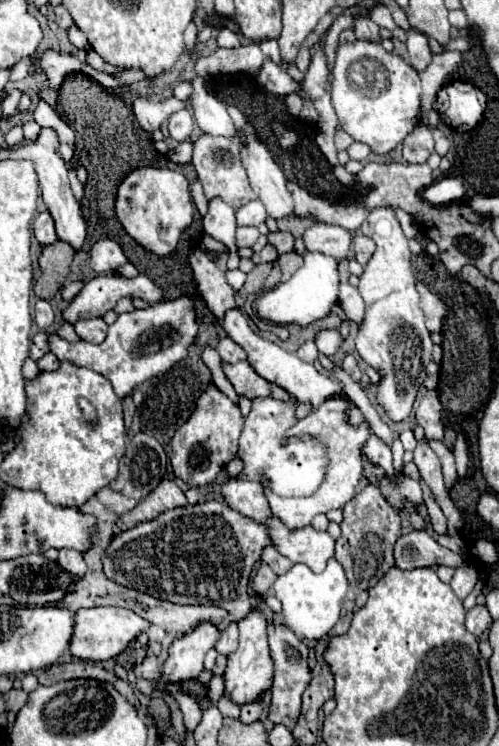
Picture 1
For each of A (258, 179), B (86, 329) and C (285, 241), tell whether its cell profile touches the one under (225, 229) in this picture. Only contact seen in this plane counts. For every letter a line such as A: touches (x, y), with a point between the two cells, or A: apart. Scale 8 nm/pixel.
A: apart
B: apart
C: apart

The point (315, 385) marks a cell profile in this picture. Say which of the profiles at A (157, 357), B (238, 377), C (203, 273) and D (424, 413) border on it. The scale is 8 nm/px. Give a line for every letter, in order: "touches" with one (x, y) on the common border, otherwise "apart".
A: apart
B: touches (267, 379)
C: touches (227, 312)
D: apart

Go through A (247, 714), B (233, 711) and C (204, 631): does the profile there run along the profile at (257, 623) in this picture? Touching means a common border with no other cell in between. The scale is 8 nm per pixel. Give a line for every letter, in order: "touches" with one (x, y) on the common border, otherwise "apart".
A: touches (249, 703)
B: touches (232, 699)
C: apart

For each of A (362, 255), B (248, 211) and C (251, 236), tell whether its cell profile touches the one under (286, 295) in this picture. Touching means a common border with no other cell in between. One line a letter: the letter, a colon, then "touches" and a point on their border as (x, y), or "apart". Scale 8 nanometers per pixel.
A: apart
B: apart
C: apart

